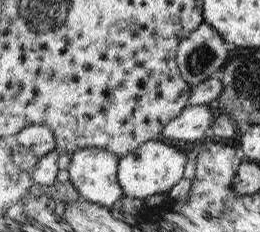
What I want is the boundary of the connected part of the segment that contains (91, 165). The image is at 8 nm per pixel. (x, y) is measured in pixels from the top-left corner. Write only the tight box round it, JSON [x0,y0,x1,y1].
[70,148,126,208]

